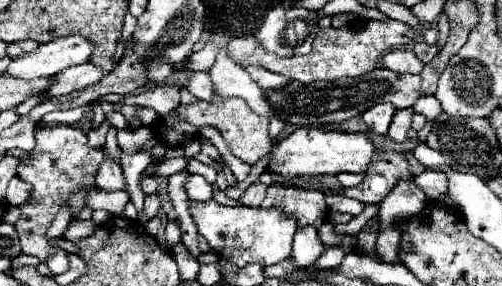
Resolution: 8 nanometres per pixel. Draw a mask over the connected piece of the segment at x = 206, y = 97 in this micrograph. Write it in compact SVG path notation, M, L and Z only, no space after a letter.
M198 71L198 73L194 73L194 75L186 81L186 89L188 89L196 99L202 99L202 101L212 101L212 99L216 97L216 89L214 89L214 83L212 83L208 71Z

